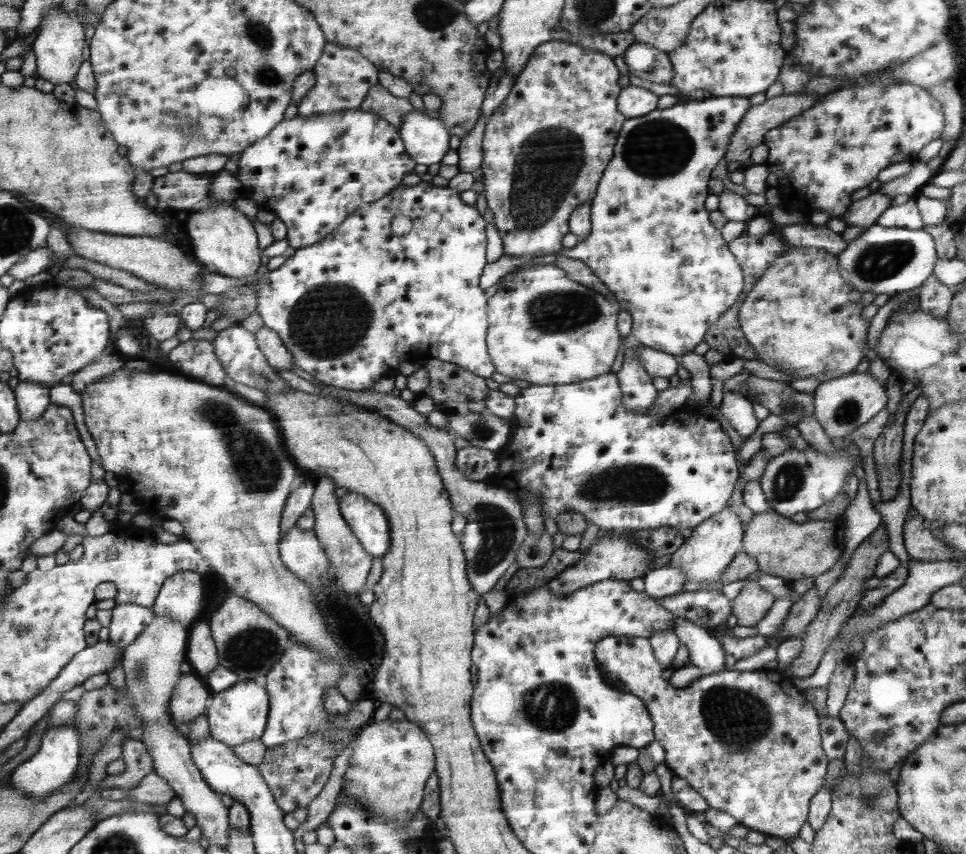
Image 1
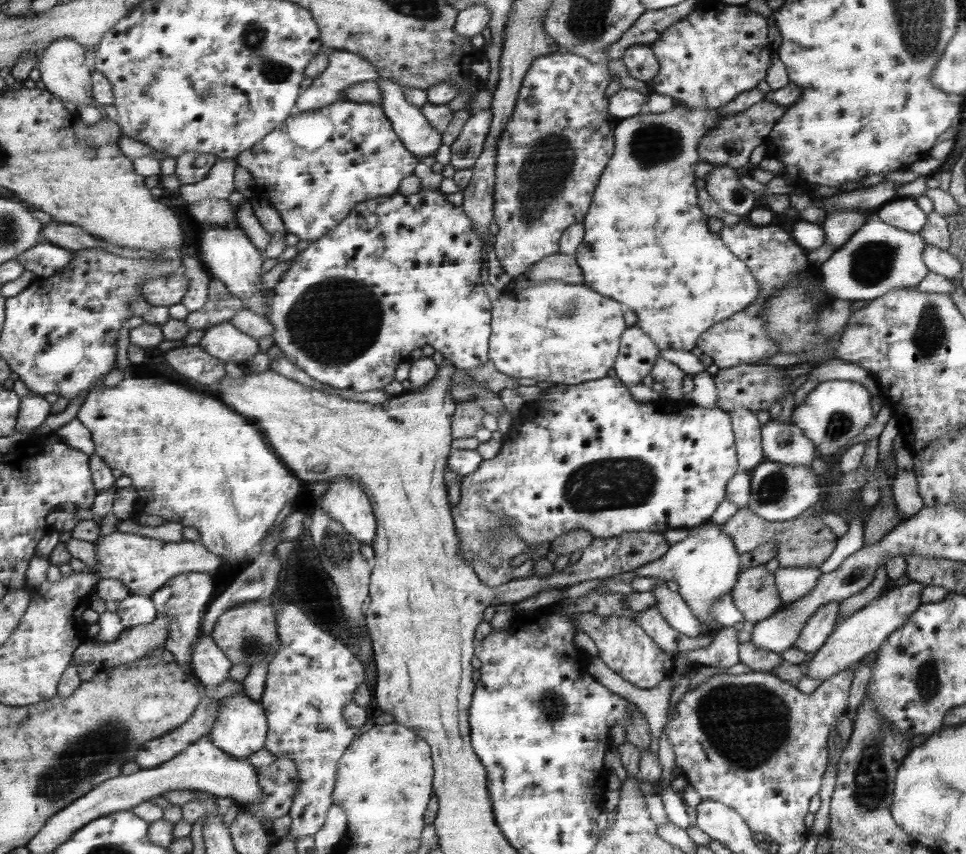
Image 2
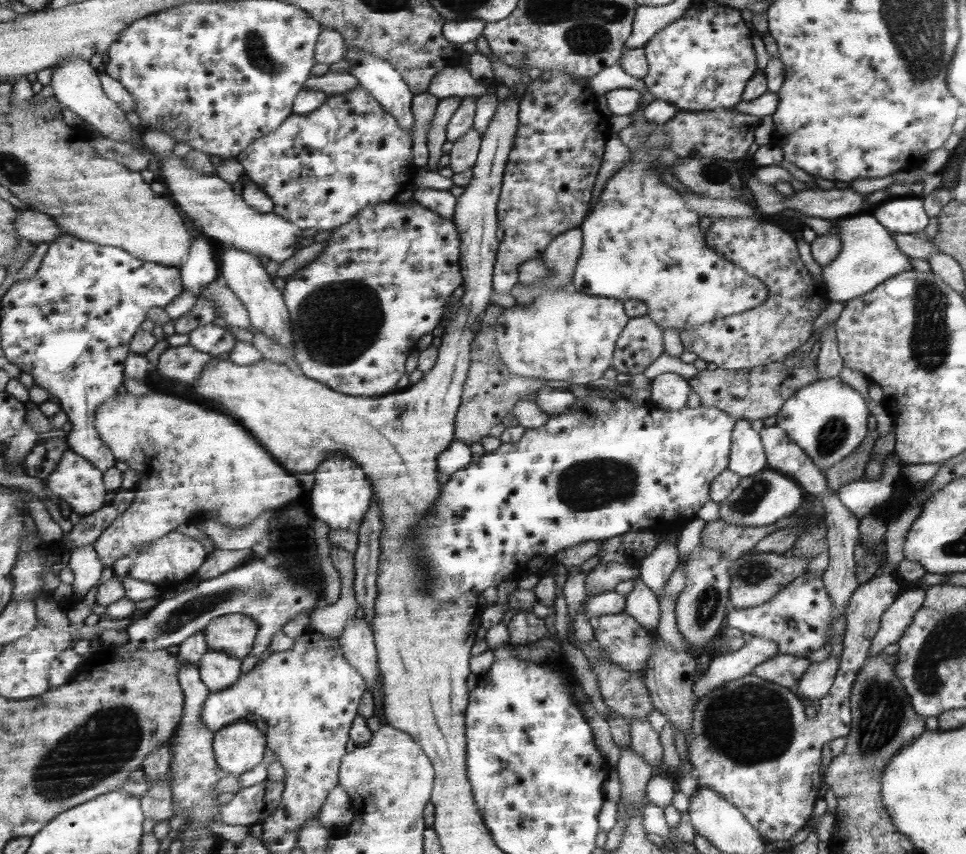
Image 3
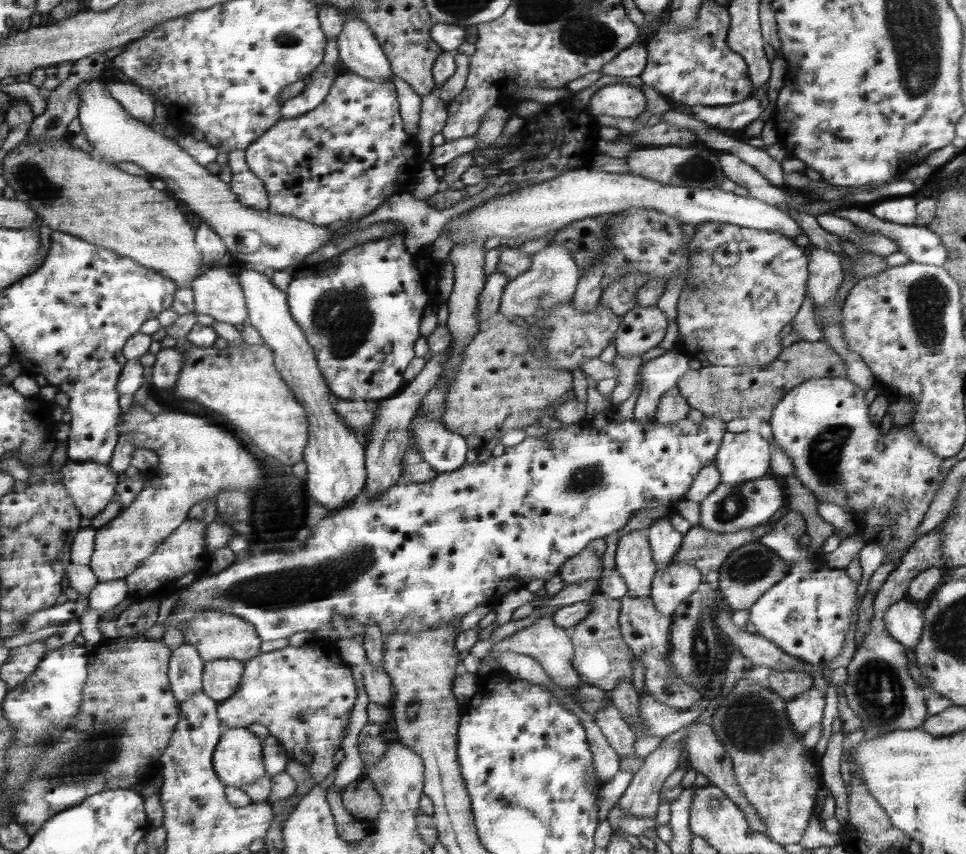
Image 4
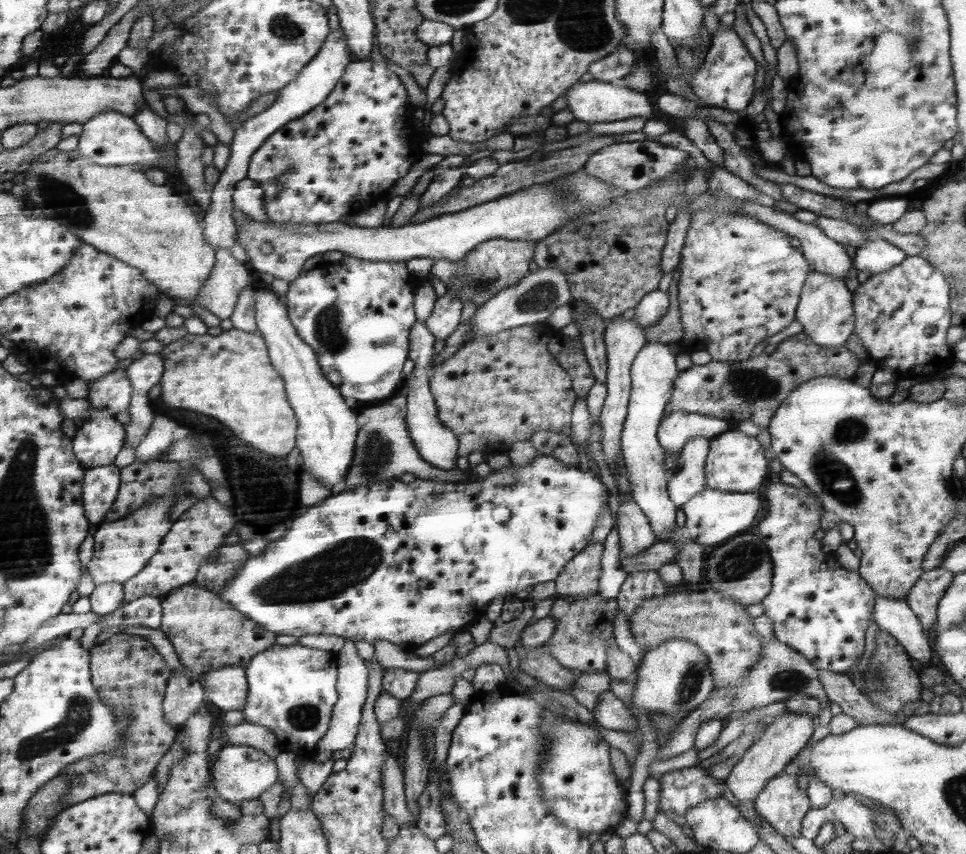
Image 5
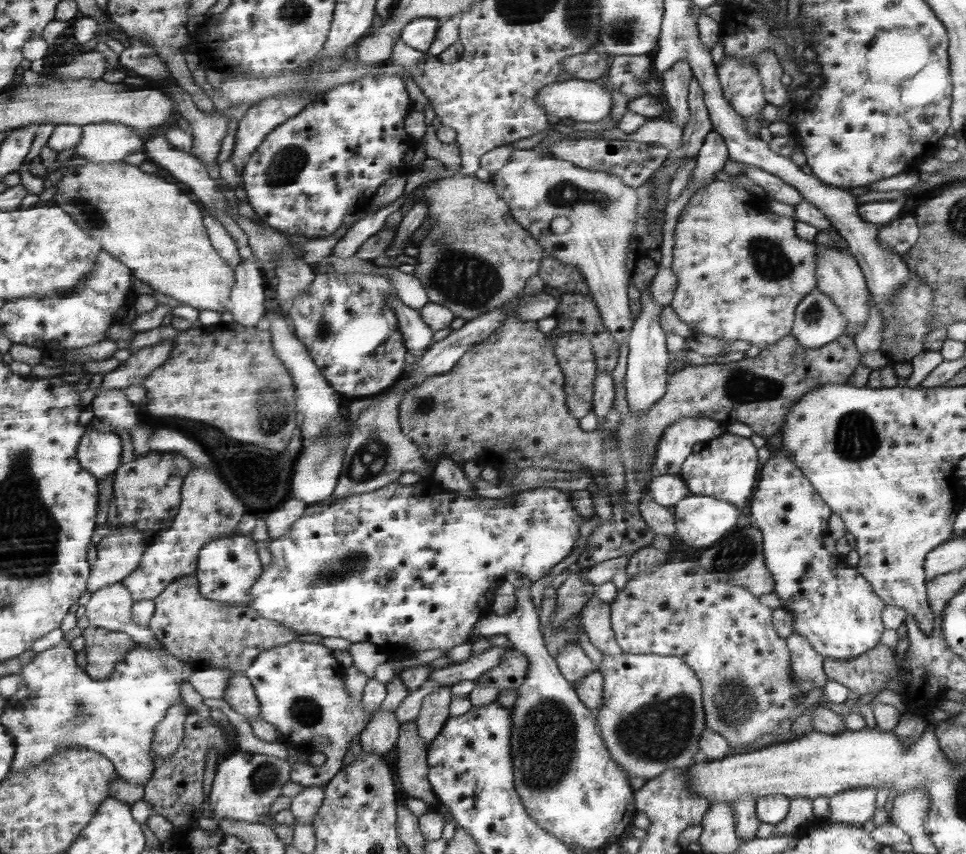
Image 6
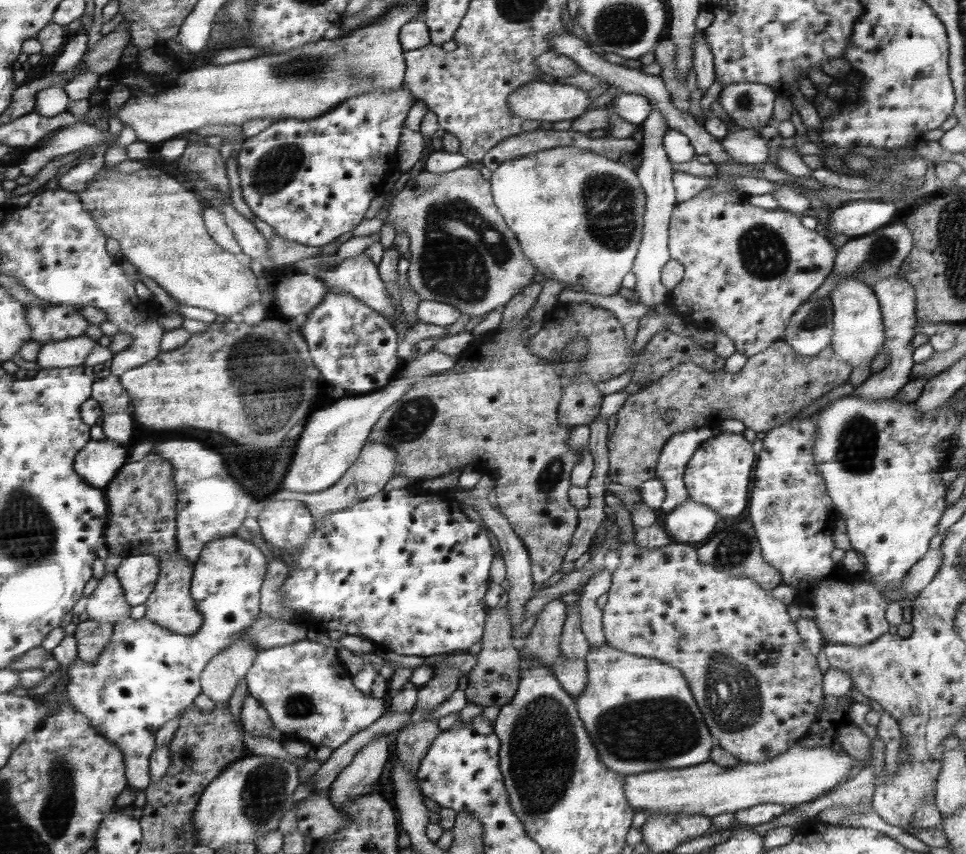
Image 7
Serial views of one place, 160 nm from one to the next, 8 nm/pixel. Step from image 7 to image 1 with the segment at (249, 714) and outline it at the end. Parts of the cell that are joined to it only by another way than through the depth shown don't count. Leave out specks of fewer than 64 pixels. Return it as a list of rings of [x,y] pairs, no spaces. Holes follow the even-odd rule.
[[[206,619],[199,620],[190,628],[187,662],[191,665],[192,671],[202,679],[219,668],[218,646],[213,637],[213,630]]]

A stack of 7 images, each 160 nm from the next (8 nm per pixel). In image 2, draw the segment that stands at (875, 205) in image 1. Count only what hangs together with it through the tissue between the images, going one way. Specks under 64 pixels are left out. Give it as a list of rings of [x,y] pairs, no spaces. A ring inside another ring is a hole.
[[[841,209],[826,215],[825,220],[820,224],[824,244],[832,246],[835,251],[841,248],[871,215],[861,209]]]

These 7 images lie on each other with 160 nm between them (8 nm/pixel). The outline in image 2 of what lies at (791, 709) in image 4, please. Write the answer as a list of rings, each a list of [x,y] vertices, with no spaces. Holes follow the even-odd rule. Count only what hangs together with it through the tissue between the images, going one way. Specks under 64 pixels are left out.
[[[908,582],[904,586],[884,592],[866,606],[857,610],[845,620],[837,622],[834,631],[827,637],[823,646],[814,652],[803,672],[805,678],[827,680],[830,676],[848,668],[850,664],[861,661],[867,652],[873,652],[880,647],[889,634],[905,623],[905,620],[916,610],[919,603],[919,583]]]

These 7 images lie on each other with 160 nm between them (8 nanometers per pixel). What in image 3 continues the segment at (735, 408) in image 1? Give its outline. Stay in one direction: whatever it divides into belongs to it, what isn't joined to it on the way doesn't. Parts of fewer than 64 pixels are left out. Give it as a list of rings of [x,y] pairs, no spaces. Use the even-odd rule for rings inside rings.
[[[738,420],[733,427],[727,468],[739,478],[755,475],[765,468],[759,434],[749,428],[749,420]]]

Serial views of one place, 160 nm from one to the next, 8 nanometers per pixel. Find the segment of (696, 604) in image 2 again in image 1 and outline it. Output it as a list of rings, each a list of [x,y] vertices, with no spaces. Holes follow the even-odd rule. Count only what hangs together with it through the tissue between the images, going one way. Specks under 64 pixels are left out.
[[[725,506],[723,511],[717,512],[716,515],[710,516],[703,523],[691,529],[690,536],[684,538],[675,553],[671,553],[667,565],[685,573],[689,582],[697,582],[701,585],[712,582],[720,583],[721,574],[729,567],[735,554],[743,551],[743,527],[744,523],[740,518]]]

